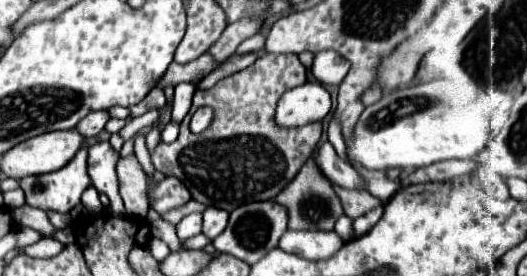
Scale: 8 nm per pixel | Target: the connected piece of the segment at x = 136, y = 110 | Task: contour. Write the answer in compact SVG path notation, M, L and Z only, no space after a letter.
M151 89L141 103L129 107L129 117L131 117L131 119L133 119L133 117L139 117L139 115L151 111L151 109L161 109L163 105L165 105L165 95L163 95L163 91Z

